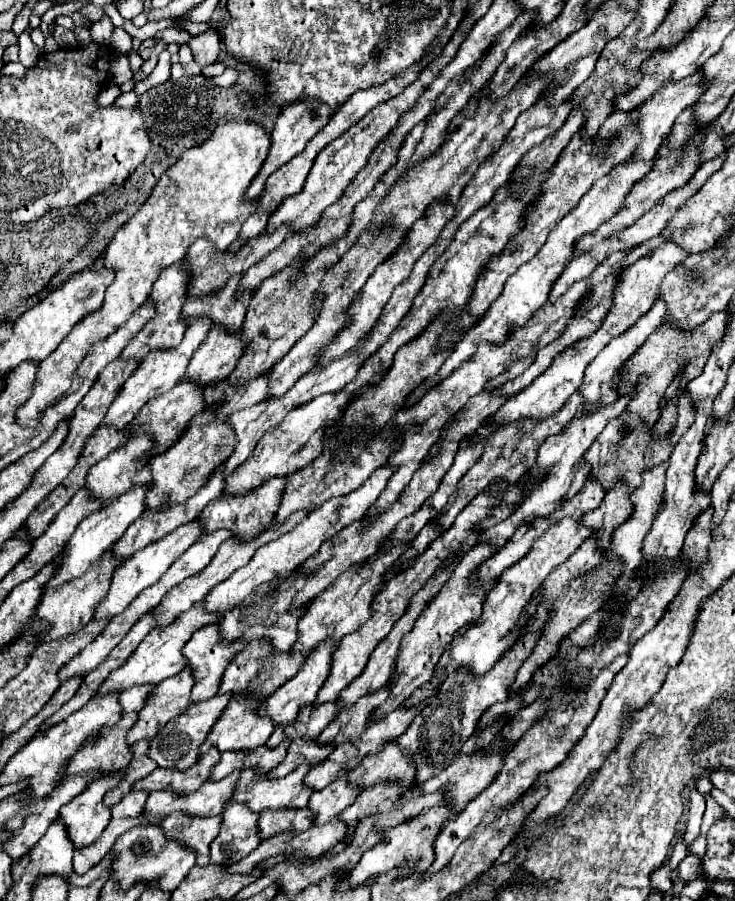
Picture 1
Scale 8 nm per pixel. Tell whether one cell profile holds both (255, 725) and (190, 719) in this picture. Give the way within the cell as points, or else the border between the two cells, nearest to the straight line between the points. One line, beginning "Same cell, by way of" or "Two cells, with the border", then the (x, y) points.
Two cells, with the border (198, 757), (199, 748), (207, 739), (215, 722), (221, 717), (223, 710), (229, 705), (232, 697)

